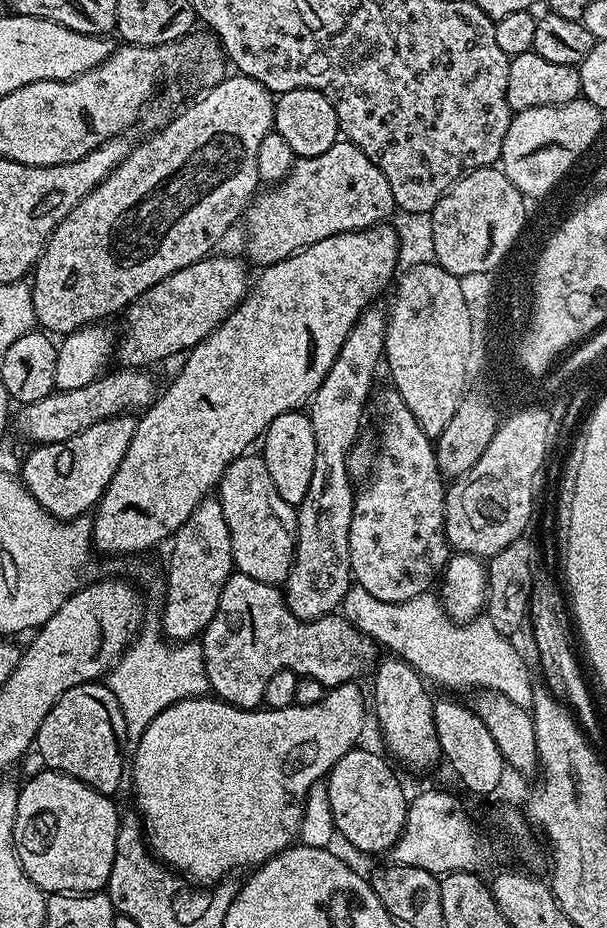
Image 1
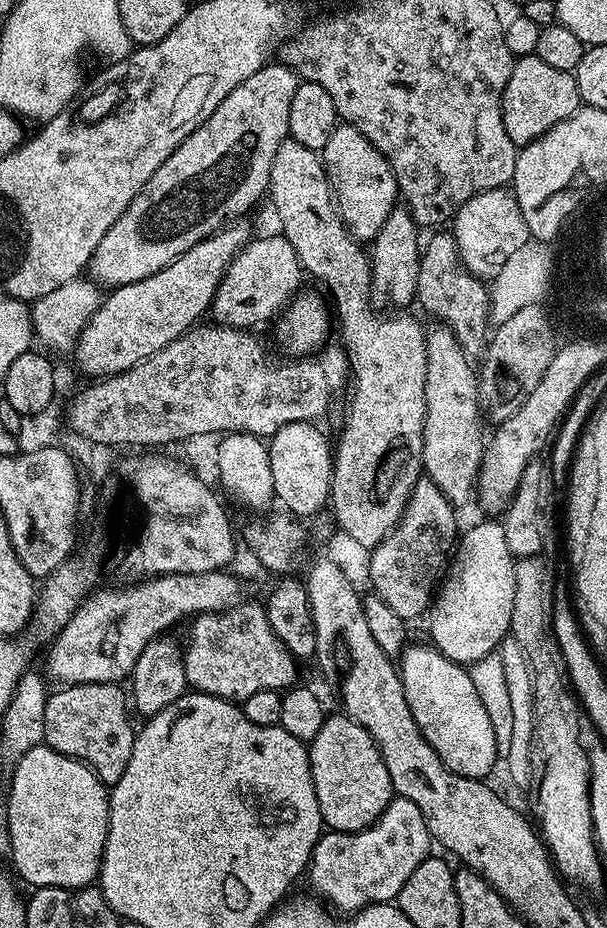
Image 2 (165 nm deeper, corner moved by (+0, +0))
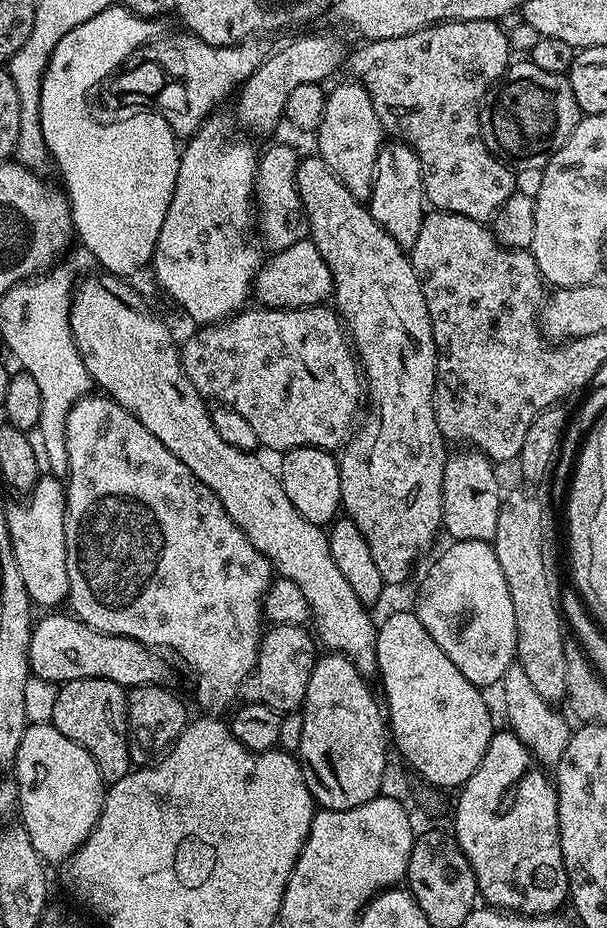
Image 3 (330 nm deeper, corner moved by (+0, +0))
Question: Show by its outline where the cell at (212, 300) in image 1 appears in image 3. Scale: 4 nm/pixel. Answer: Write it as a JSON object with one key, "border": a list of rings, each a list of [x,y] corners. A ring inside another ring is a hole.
{"border":[[[311,238],[295,240],[288,248],[271,253],[272,257],[263,261],[256,276],[254,296],[266,308],[310,308],[320,306],[333,295],[334,285],[330,266],[322,258],[318,246]]]}

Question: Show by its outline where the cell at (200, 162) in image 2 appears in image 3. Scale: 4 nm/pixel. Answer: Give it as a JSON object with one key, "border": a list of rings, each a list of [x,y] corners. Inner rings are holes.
{"border":[[[300,36],[289,42],[276,53],[265,55],[264,60],[249,80],[244,81],[239,91],[240,102],[235,115],[240,115],[239,123],[252,132],[272,132],[276,123],[281,123],[286,110],[286,98],[294,91],[294,86],[303,84],[324,84],[327,76],[335,74],[346,60],[344,44],[336,36]]]}

